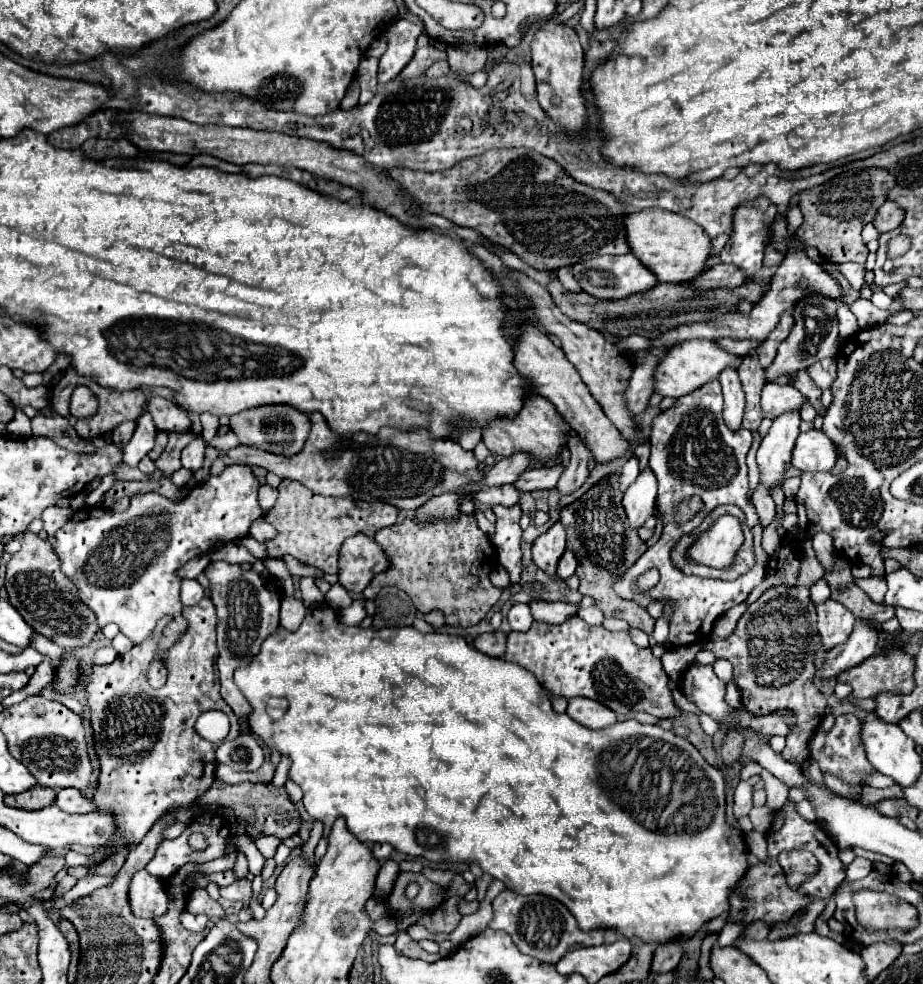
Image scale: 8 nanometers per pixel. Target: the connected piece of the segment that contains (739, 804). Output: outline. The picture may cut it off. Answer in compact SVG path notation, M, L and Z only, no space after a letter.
M758 775L750 777L748 781L740 781L736 791L734 791L734 815L736 817L744 817L750 813L752 809L752 791L754 791L754 785L758 781Z

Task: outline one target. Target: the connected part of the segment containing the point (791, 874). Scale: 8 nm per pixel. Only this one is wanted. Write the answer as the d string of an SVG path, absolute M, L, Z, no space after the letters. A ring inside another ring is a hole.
M810 851L780 853L778 861L786 873L786 883L790 889L798 889L806 879L818 873L818 859Z

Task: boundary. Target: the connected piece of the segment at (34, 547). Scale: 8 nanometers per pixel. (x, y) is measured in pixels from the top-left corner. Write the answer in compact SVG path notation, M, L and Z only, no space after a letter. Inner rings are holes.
M24 531L22 547L18 553L12 555L8 563L6 591L8 591L10 603L26 619L26 623L34 627L40 635L64 647L66 653L90 643L98 631L94 613L80 601L78 589L74 587L74 583L62 575L60 563L58 563L58 557L54 555L52 545L40 539L32 531Z

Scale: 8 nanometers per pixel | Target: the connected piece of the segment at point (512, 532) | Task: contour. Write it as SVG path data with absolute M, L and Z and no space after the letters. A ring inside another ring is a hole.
M496 505L494 513L496 513L498 521L496 521L496 535L492 537L492 543L496 547L498 563L510 575L510 583L516 585L516 583L520 583L520 575L522 575L522 561L520 561L522 529L518 525L522 511L518 505L514 505L514 507Z

